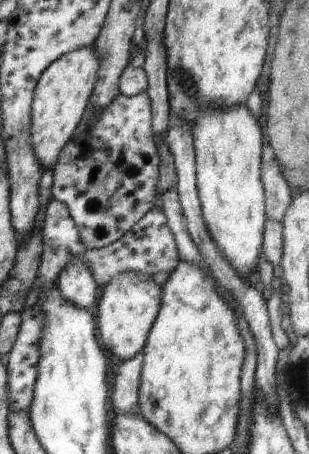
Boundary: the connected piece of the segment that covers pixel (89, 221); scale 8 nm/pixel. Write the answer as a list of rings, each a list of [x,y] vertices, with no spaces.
[[[146,92],[133,97],[119,94],[93,124],[85,126],[78,141],[71,140],[59,152],[51,194],[67,206],[87,248],[103,248],[119,240],[154,207],[160,161],[152,120]]]

